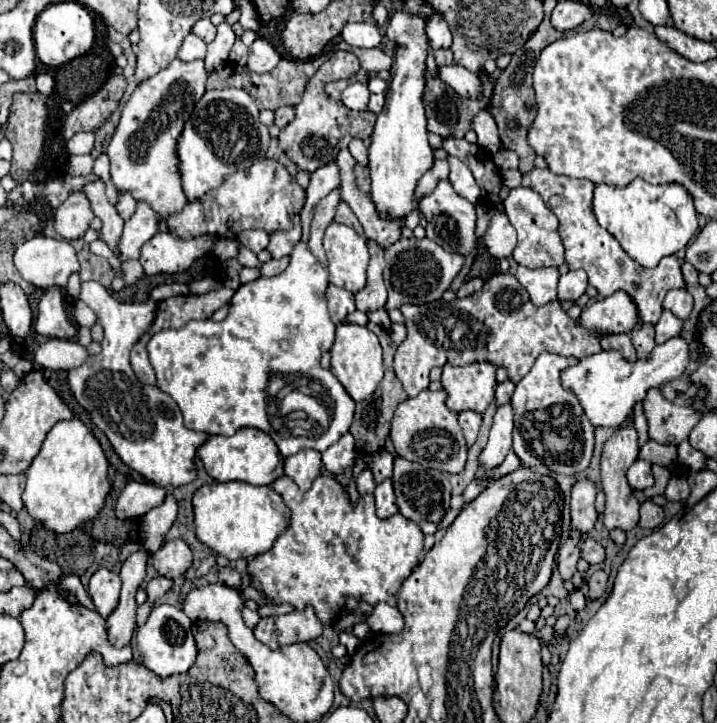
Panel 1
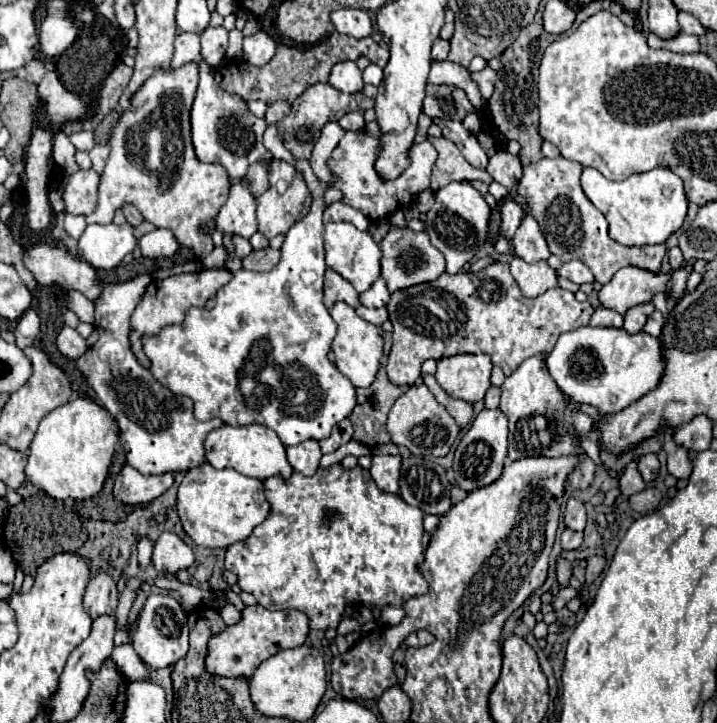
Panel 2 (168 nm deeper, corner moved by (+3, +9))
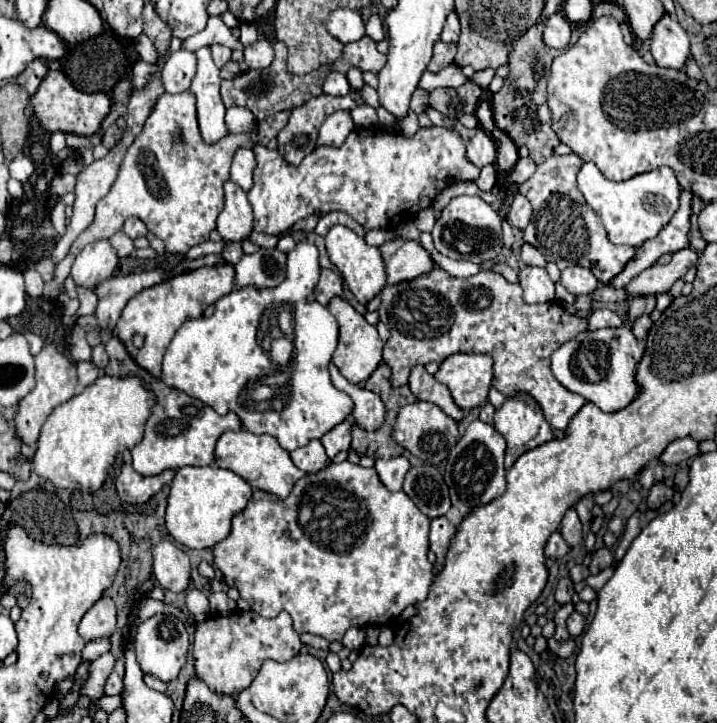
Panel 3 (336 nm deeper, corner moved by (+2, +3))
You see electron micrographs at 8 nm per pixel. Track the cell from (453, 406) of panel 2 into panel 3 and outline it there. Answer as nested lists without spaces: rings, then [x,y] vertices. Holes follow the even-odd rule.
[[[417,366],[411,370],[409,376],[409,388],[419,400],[427,400],[437,404],[447,416],[451,416],[455,422],[463,420],[463,410],[453,402],[451,392],[447,386],[437,382],[431,374],[425,372],[425,366]]]

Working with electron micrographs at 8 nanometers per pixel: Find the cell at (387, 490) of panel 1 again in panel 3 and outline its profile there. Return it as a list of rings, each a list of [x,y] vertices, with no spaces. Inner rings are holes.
[[[397,456],[397,458],[389,458],[389,460],[383,460],[383,458],[375,458],[375,470],[383,482],[383,486],[391,492],[397,492],[401,490],[401,484],[403,484],[403,478],[409,470],[409,460],[403,458],[403,456]]]

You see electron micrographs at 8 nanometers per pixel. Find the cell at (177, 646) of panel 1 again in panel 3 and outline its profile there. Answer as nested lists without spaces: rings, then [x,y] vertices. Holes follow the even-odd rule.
[[[155,614],[137,626],[135,652],[137,652],[139,666],[145,674],[153,674],[163,682],[177,678],[179,670],[187,662],[187,650],[189,650],[189,634],[187,634],[185,626],[175,616]]]

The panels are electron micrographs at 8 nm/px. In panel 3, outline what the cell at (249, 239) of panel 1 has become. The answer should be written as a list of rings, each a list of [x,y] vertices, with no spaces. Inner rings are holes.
[[[231,180],[225,182],[225,208],[217,218],[217,232],[227,242],[243,242],[253,232],[253,210],[247,194]]]

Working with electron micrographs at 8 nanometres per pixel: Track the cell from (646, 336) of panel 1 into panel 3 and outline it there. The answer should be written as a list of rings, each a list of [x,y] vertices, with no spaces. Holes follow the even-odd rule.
[[[637,296],[629,300],[629,312],[627,312],[627,322],[633,324],[639,316],[651,314],[655,308],[655,296]]]

